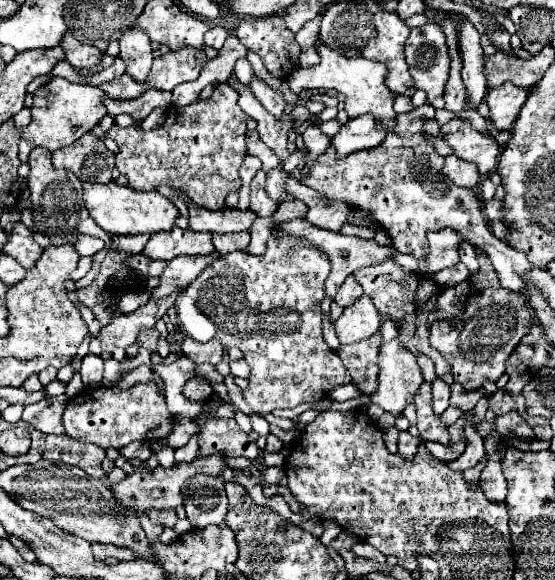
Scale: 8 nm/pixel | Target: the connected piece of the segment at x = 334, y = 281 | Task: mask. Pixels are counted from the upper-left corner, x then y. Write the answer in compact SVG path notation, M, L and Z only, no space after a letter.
M294 219L294 221L288 221L284 223L284 233L286 235L298 235L298 237L306 237L308 241L312 241L314 245L318 245L320 249L324 249L324 253L330 257L330 263L332 263L332 271L324 283L324 293L326 297L330 297L334 301L334 295L338 291L338 287L344 283L344 279L352 273L356 273L362 265L368 267L368 265L380 265L384 263L388 257L392 257L402 269L404 269L404 275L414 275L414 273L420 273L420 267L418 267L418 261L410 255L402 255L398 253L396 249L392 247L380 247L376 245L376 241L366 241L366 239L358 239L358 237L344 237L340 233L334 233L334 231L328 231L328 229L320 229L312 223L308 223L306 219Z

